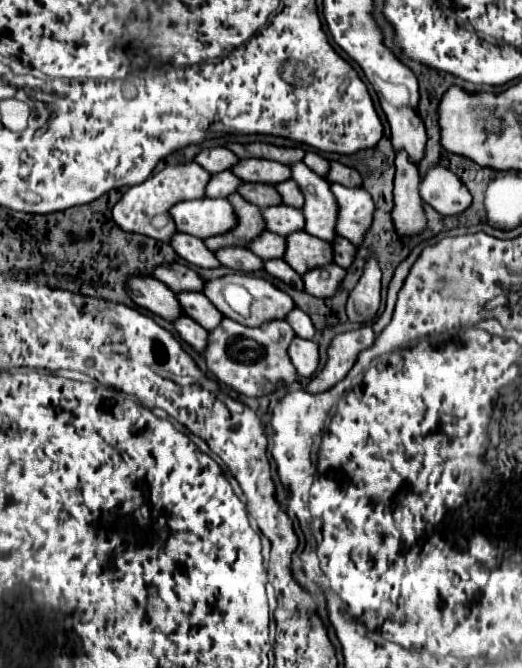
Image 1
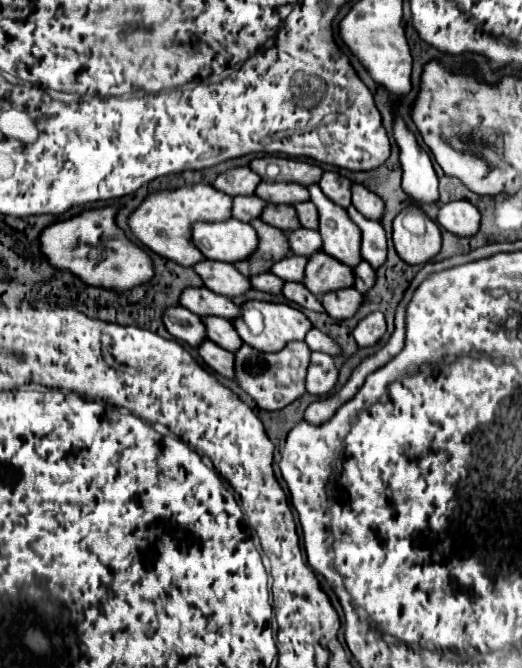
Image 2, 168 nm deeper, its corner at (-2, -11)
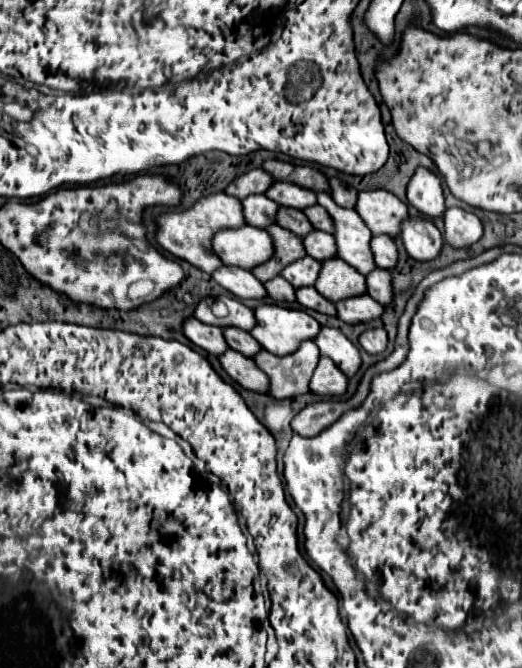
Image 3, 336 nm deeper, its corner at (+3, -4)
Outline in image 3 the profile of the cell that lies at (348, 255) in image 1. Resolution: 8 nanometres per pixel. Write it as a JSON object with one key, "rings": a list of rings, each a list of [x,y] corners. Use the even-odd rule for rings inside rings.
{"rings":[[[375,269],[373,273],[367,275],[367,293],[385,307],[393,303],[391,279],[393,279],[391,271],[385,271],[385,269]]]}

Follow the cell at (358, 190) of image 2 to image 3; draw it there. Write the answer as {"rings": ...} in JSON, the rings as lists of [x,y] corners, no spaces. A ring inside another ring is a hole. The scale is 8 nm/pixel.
{"rings":[[[383,189],[359,193],[355,209],[373,235],[399,237],[399,225],[409,217],[407,205]]]}

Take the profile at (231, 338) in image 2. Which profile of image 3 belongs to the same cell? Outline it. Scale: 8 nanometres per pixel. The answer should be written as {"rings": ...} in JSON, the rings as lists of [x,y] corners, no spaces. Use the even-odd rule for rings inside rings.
{"rings":[[[235,327],[223,329],[223,333],[225,333],[225,339],[227,339],[229,347],[247,355],[247,357],[255,357],[255,353],[263,351],[263,347],[251,337],[251,333],[245,333],[245,331],[235,329]]]}

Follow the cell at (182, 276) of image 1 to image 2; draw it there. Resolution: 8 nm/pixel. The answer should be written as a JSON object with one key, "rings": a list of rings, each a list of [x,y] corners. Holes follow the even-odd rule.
{"rings":[[[202,286],[202,288],[184,288],[184,292],[180,296],[180,304],[184,308],[188,308],[190,312],[198,314],[200,318],[220,316],[220,318],[226,318],[226,320],[230,320],[230,318],[234,320],[236,316],[240,316],[238,306],[232,304],[230,298],[226,298],[222,294],[214,294],[206,286]]]}

